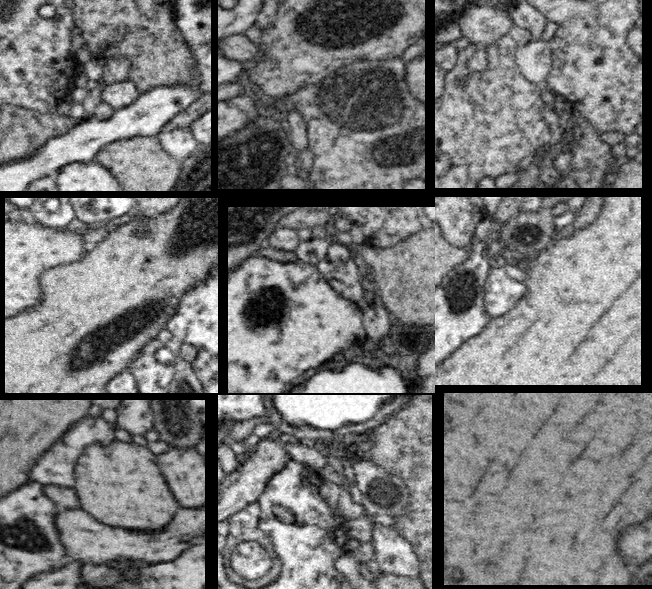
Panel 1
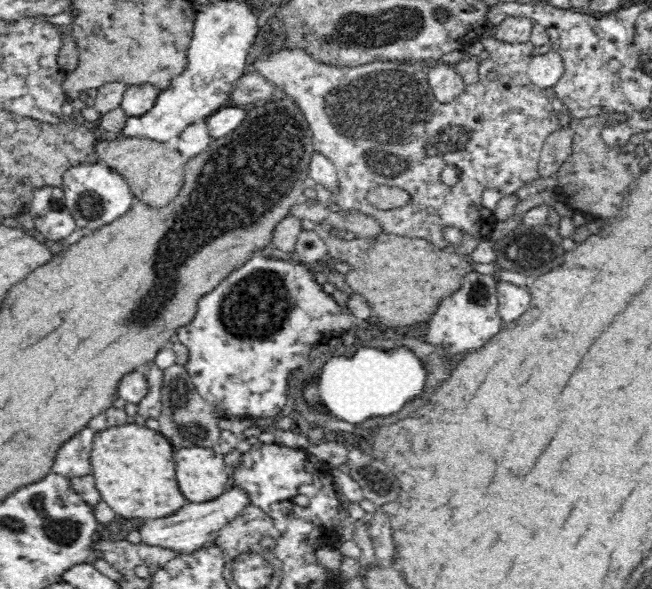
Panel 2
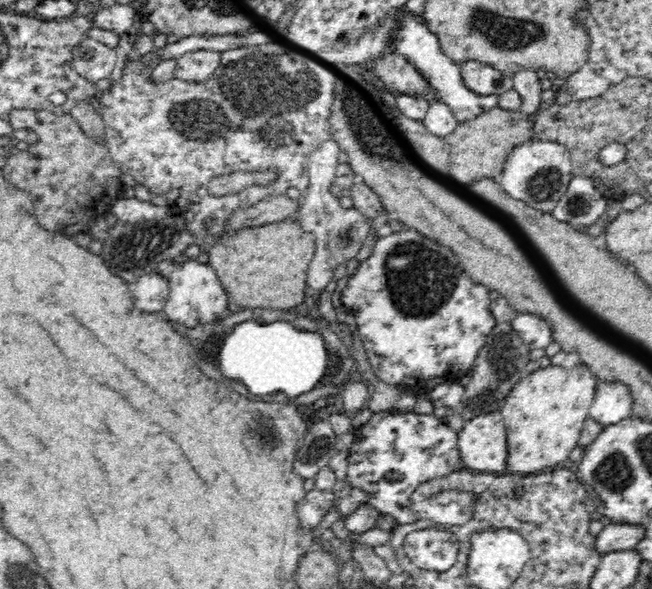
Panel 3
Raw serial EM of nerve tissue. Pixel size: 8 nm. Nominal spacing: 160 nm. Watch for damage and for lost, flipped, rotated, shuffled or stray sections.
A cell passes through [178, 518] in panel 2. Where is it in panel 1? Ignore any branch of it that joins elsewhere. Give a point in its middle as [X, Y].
[84, 538]

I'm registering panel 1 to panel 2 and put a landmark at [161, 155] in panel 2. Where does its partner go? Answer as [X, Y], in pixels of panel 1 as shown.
[154, 149]

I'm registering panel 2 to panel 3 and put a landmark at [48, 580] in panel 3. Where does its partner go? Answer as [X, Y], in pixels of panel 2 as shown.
[636, 574]

